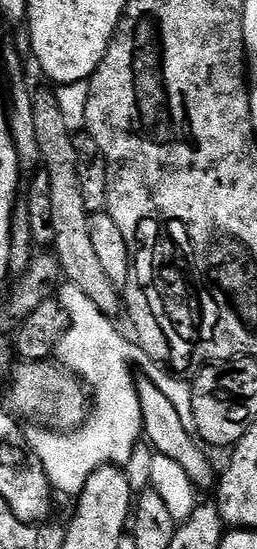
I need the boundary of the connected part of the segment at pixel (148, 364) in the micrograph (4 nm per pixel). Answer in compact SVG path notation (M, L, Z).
M64 281L58 290L57 299L59 305L69 315L70 328L58 344L55 358L64 368L74 372L76 376L85 381L88 389L93 393L93 407L90 409L87 422L80 426L78 430L53 432L50 428L35 426L26 433L26 437L33 454L40 459L45 474L48 475L52 489L58 495L60 492L63 496L77 498L81 494L85 482L89 482L89 474L93 474L93 470L97 470L106 464L126 466L129 458L133 454L135 445L140 443L141 437L143 436L141 402L137 398L137 390L135 389L136 377L134 375L131 376L131 366L139 366L144 370L142 373L149 380L153 381L157 388L162 391L162 394L165 395L165 398L169 398L169 402L173 406L177 406L177 415L181 418L181 423L185 426L185 430L194 433L195 423L193 422L192 390L191 384L186 379L178 377L174 373L170 373L158 364L155 364L136 341L130 340L129 338L128 341L115 329L116 321L112 317L101 313L101 310L77 286L73 285L73 283Z

